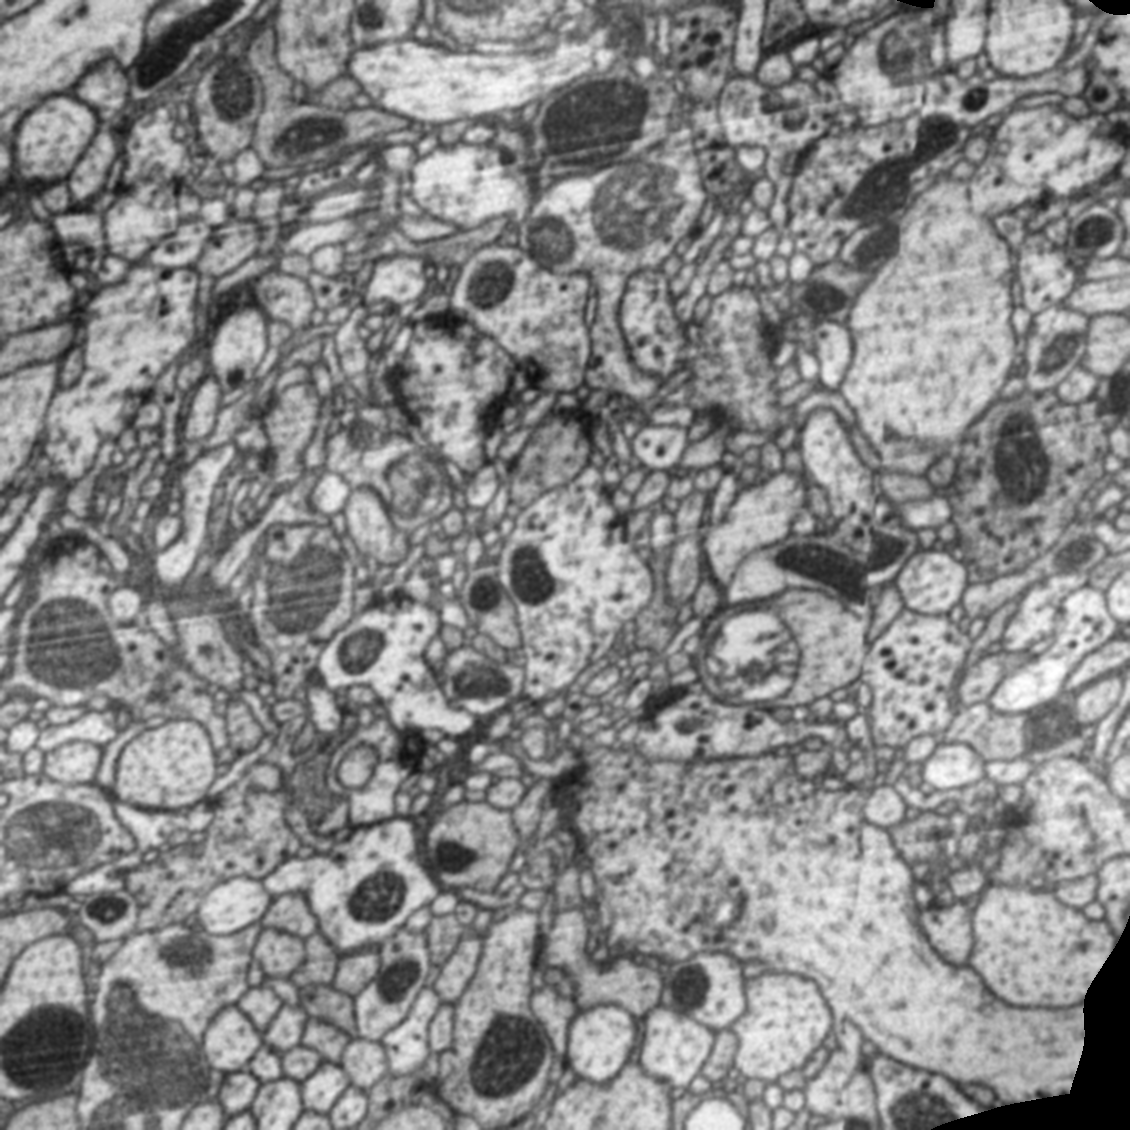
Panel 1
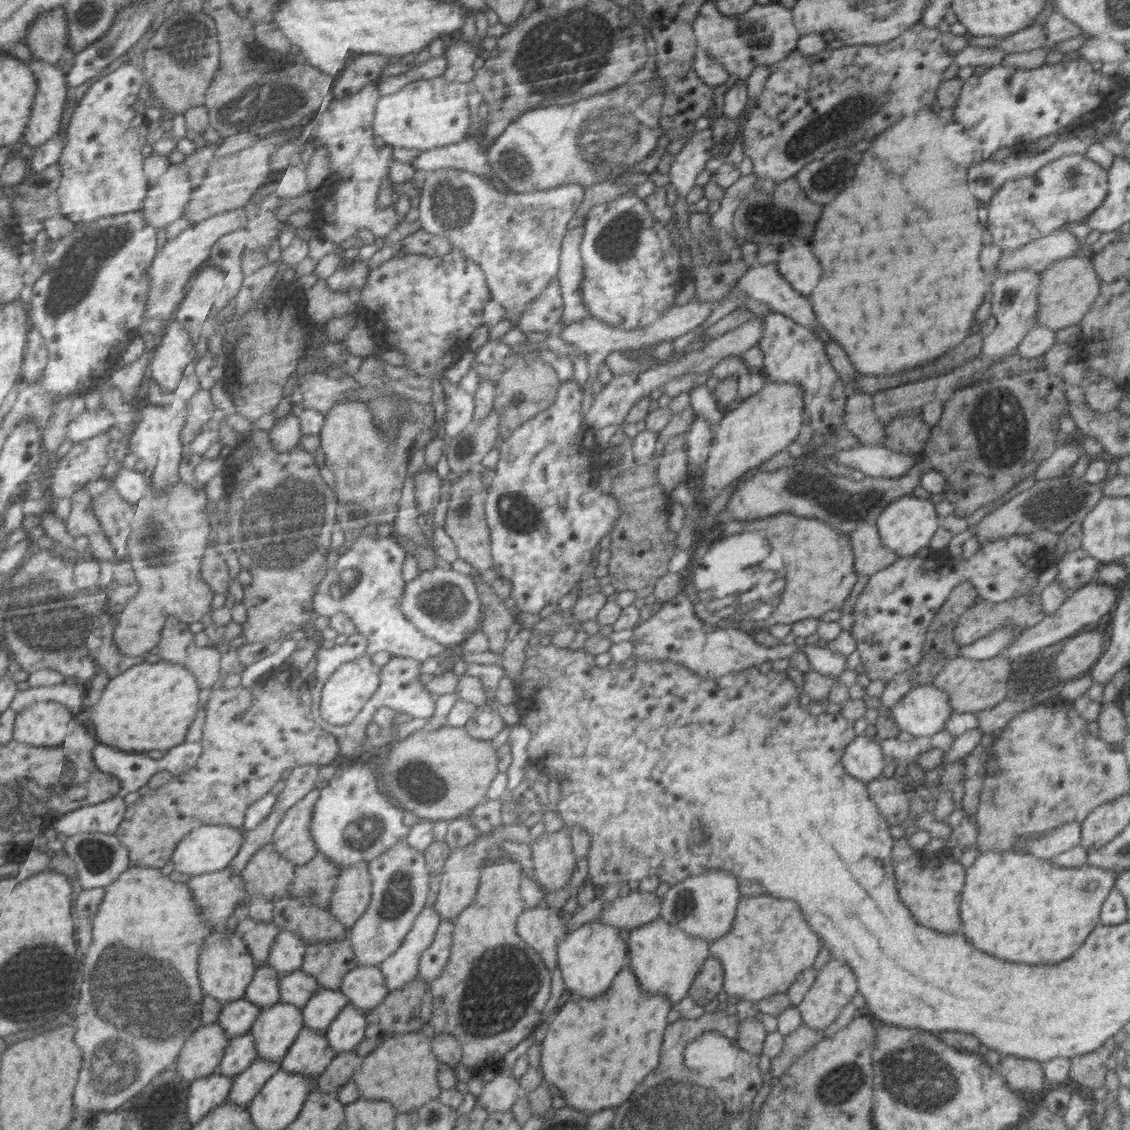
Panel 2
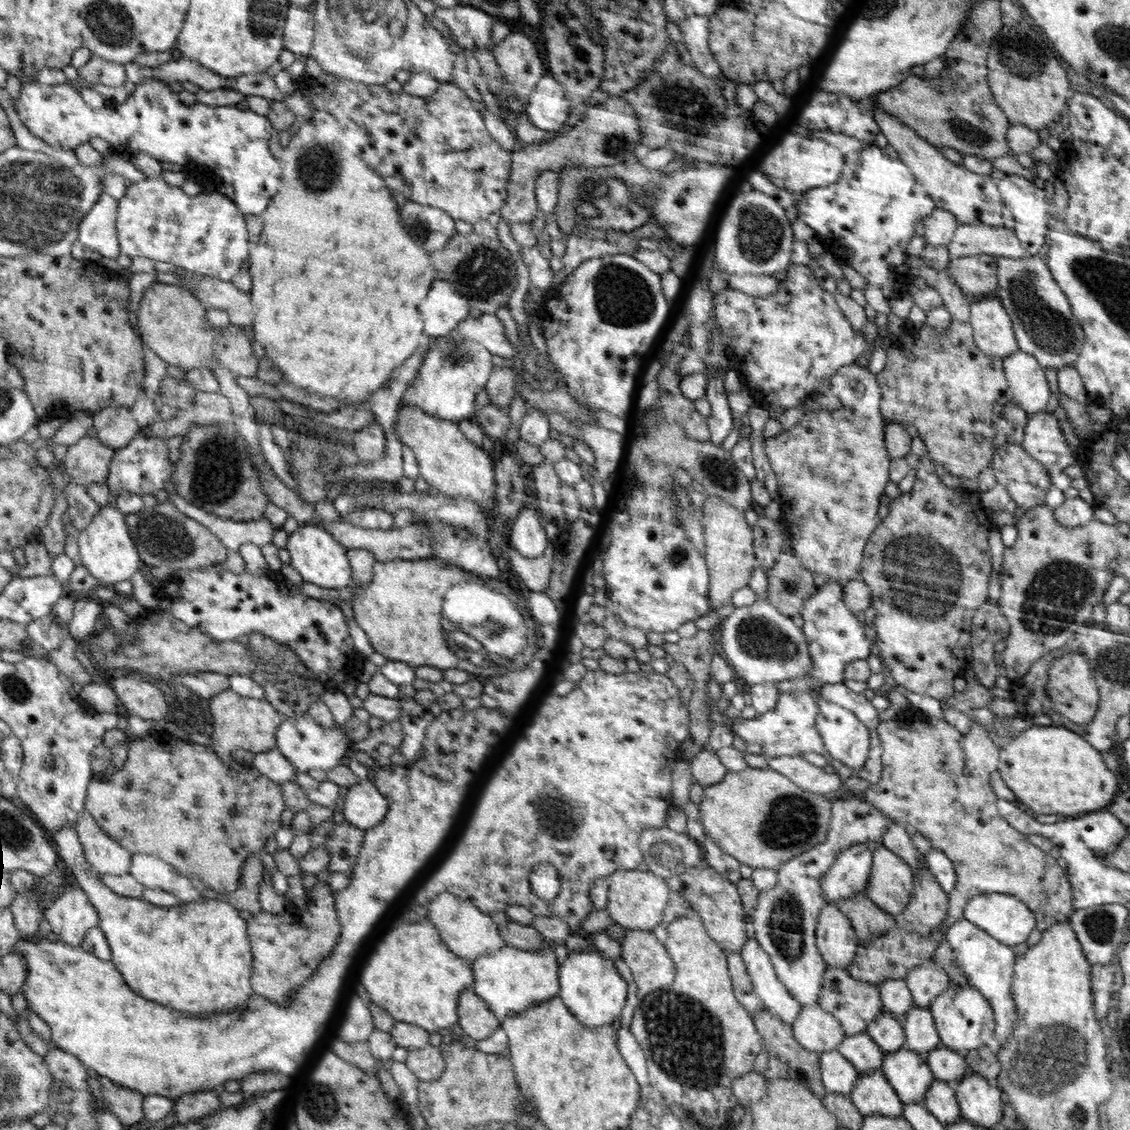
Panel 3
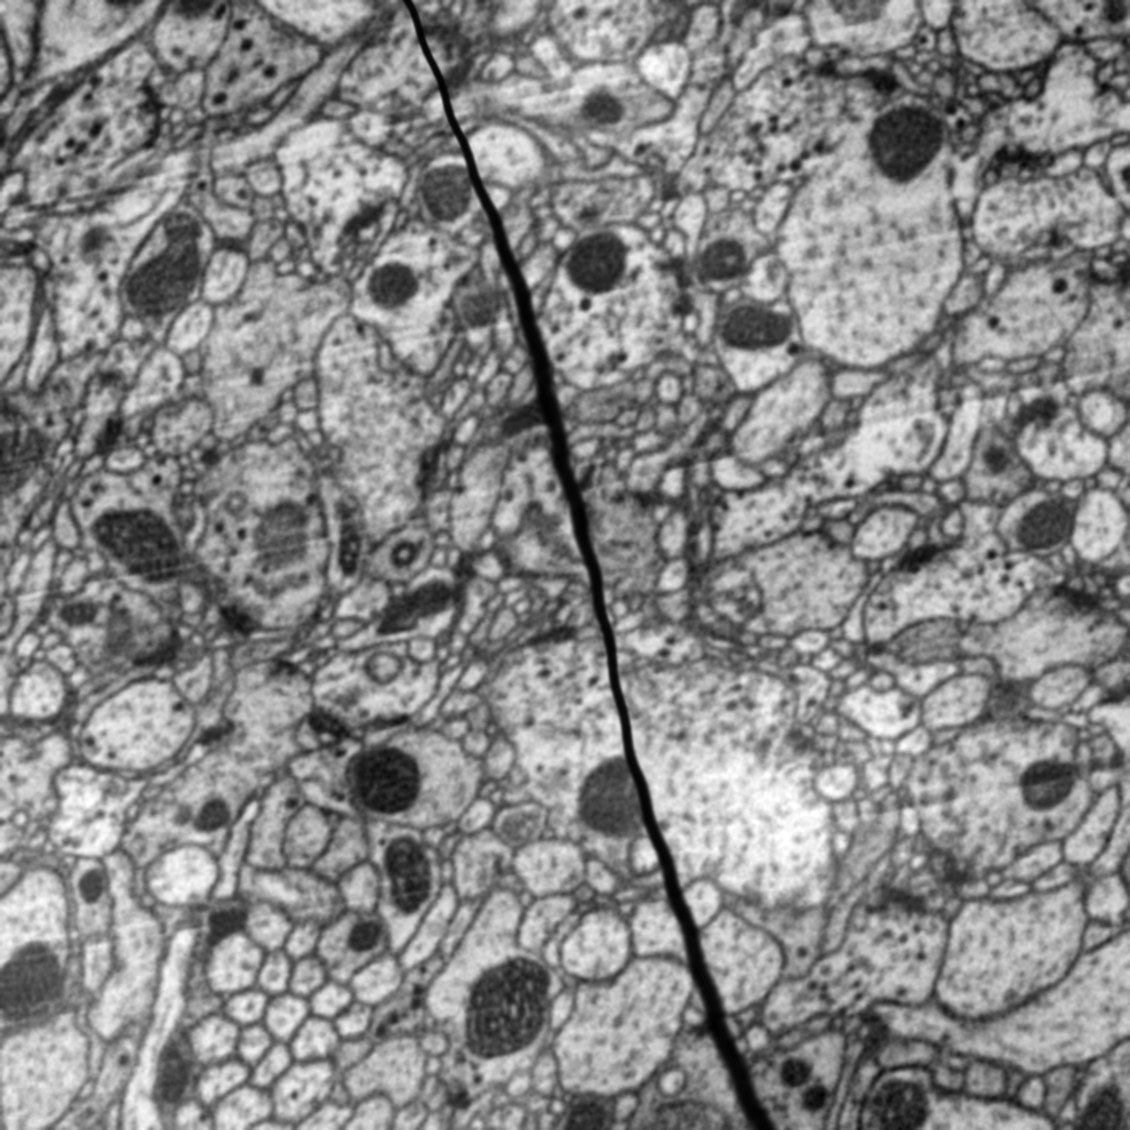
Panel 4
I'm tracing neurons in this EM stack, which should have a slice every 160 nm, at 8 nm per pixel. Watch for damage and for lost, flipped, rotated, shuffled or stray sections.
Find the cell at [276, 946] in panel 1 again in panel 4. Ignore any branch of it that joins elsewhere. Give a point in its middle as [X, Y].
[282, 800]

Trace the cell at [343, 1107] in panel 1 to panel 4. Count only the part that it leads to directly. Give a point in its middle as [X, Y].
[355, 1022]

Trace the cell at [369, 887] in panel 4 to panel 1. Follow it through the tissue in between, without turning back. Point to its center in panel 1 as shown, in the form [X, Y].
[355, 974]

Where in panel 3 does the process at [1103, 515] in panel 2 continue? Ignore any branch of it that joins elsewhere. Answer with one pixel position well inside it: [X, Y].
[105, 549]

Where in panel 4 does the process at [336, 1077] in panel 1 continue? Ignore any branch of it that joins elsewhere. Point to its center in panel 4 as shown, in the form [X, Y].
[335, 998]

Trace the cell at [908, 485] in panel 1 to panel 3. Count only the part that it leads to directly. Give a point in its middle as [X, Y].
[369, 443]

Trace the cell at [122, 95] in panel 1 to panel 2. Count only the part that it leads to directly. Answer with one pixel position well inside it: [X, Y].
[46, 38]

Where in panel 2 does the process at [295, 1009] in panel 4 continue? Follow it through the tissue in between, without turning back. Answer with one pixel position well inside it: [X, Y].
[276, 1029]

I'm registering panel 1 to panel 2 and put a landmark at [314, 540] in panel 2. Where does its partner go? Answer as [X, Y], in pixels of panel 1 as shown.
[332, 605]

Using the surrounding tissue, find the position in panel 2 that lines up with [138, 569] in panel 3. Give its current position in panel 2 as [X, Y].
[1079, 540]

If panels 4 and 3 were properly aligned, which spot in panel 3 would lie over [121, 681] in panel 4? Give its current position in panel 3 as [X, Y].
[1077, 731]

